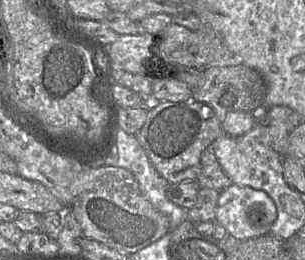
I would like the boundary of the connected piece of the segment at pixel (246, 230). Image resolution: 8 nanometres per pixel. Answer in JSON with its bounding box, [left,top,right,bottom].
[215,184,277,241]

